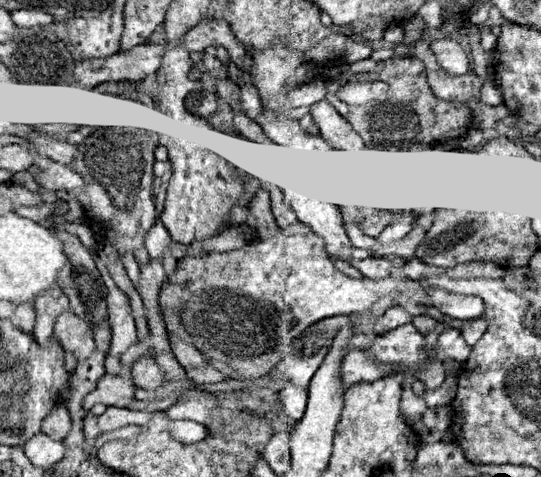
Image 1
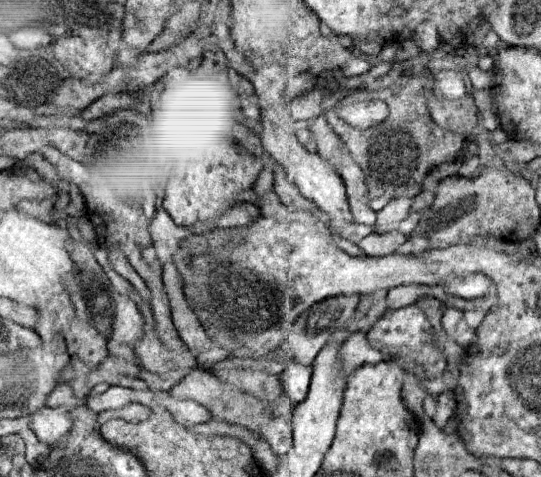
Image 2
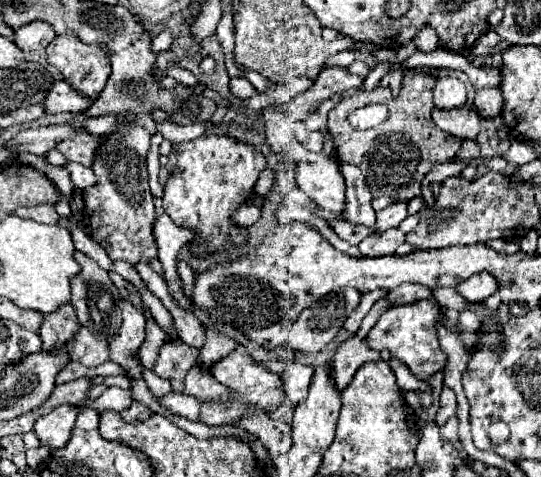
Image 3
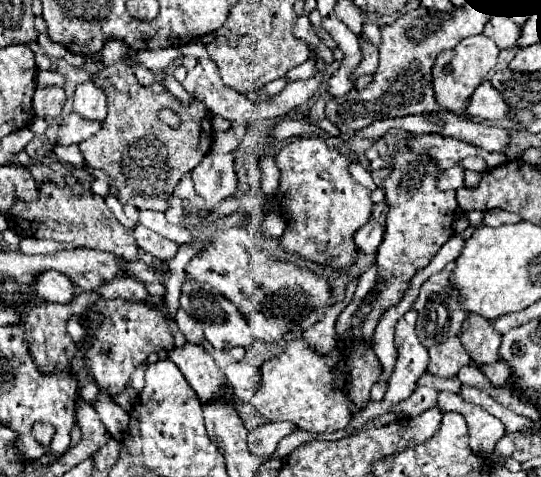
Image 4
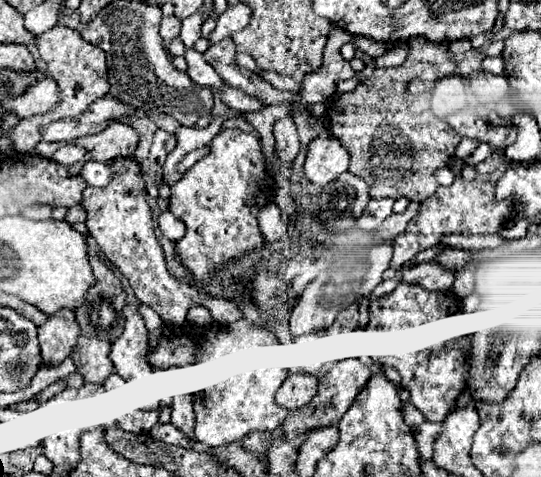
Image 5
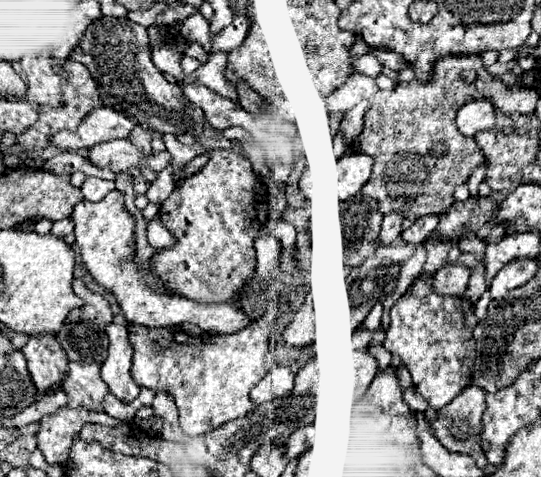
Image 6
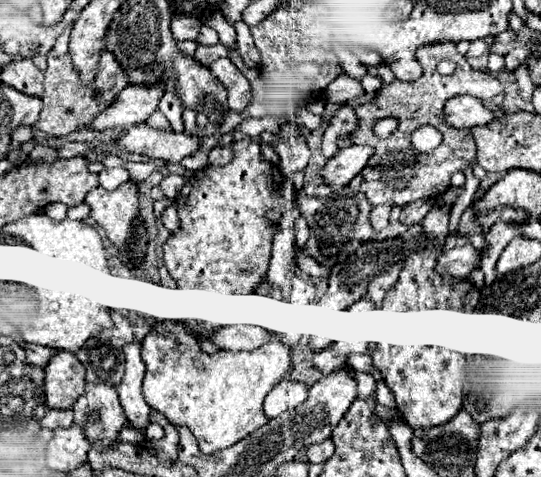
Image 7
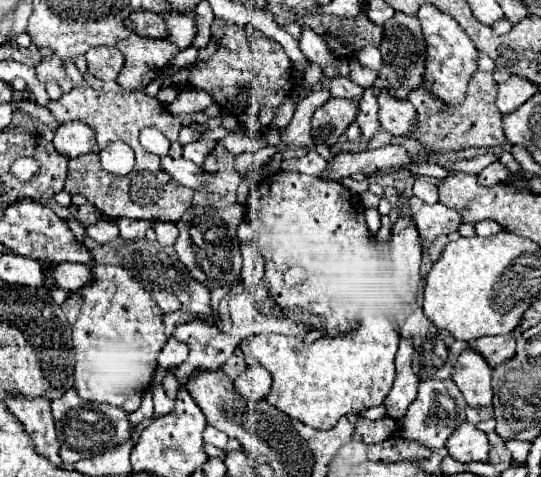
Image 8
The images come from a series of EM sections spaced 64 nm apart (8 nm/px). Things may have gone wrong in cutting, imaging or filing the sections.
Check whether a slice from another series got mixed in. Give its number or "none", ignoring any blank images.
none

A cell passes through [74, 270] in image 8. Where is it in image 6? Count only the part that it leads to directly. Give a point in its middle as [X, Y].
[453, 280]

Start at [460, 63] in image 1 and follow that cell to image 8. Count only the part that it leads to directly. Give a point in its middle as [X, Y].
[74, 138]

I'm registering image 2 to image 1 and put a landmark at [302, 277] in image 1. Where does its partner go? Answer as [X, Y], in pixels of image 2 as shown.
[305, 254]

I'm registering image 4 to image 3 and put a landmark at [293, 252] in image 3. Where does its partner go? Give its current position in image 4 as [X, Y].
[247, 252]

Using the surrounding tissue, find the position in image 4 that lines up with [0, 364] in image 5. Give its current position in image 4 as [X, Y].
[536, 377]

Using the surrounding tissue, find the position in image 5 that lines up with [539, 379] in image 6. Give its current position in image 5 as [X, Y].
[536, 396]

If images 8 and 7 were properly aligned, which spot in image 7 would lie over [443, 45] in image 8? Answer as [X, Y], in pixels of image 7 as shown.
[99, 31]

